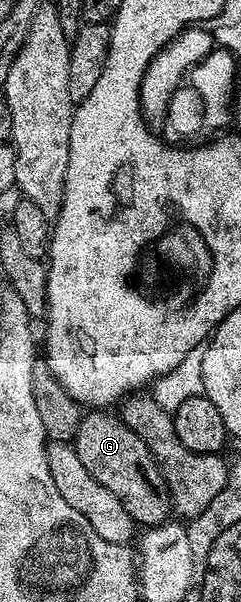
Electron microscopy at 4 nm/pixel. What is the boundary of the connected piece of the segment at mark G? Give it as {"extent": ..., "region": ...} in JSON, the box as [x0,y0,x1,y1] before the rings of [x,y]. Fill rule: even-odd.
{"extent":[73,410,172,526],"region":[[[91,410],[80,415],[79,425],[75,431],[73,447],[77,458],[81,458],[81,466],[93,474],[93,478],[117,501],[118,507],[139,526],[154,526],[162,524],[172,515],[171,495],[167,492],[167,484],[163,481],[161,470],[145,442],[132,428],[125,426],[122,415],[111,413],[111,410]]]}

